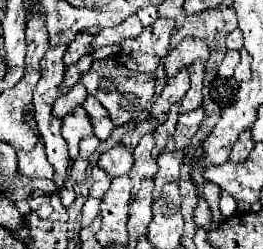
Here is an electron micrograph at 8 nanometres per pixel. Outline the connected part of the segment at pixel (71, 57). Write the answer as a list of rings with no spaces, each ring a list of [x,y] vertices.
[[[80,32],[79,35],[69,43],[69,47],[67,47],[65,55],[63,55],[63,63],[69,67],[69,65],[77,63],[83,55],[91,53],[91,51],[93,51],[91,45],[93,38],[94,37],[89,35],[88,32]]]

